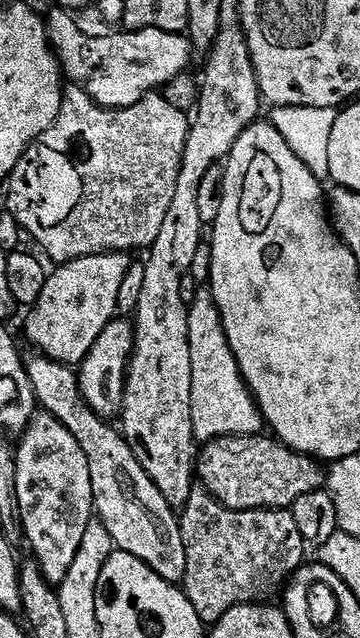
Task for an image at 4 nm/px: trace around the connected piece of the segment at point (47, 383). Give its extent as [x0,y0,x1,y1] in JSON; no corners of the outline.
[24,352,187,584]

